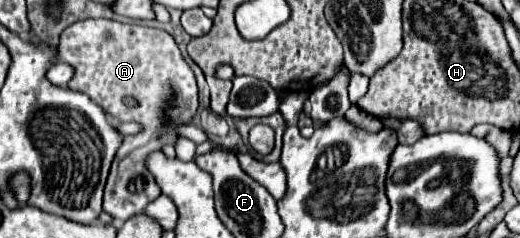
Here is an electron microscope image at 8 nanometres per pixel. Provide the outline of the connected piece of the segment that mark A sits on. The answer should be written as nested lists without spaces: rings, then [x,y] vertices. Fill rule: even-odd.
[[[86,18],[68,26],[60,36],[58,54],[58,62],[66,62],[76,70],[68,88],[88,94],[92,102],[120,122],[140,122],[144,126],[144,132],[138,136],[124,138],[104,190],[104,212],[118,222],[126,222],[134,214],[144,212],[146,206],[160,196],[160,188],[146,170],[144,160],[164,144],[174,144],[178,138],[174,128],[178,124],[188,124],[196,114],[196,78],[168,32],[108,18]],[[124,96],[134,96],[140,106],[128,108],[122,102]]]

